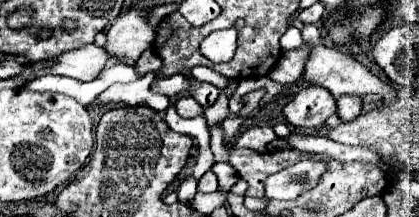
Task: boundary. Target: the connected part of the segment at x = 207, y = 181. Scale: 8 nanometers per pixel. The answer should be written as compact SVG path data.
M212 171L204 173L204 177L202 177L200 183L198 183L198 191L202 191L202 193L212 193L212 191L216 191L216 189L218 189L216 175L214 175Z

